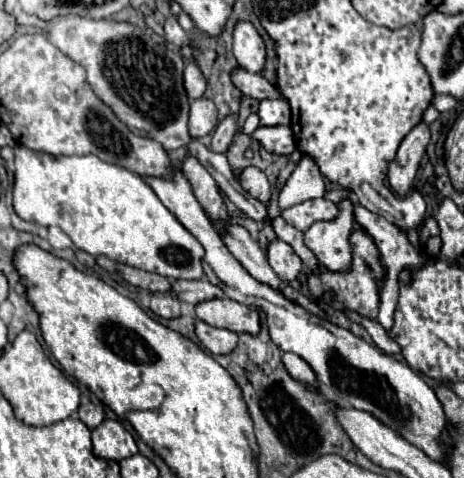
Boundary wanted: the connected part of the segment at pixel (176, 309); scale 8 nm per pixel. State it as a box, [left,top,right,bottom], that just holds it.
[150,296,180,320]

